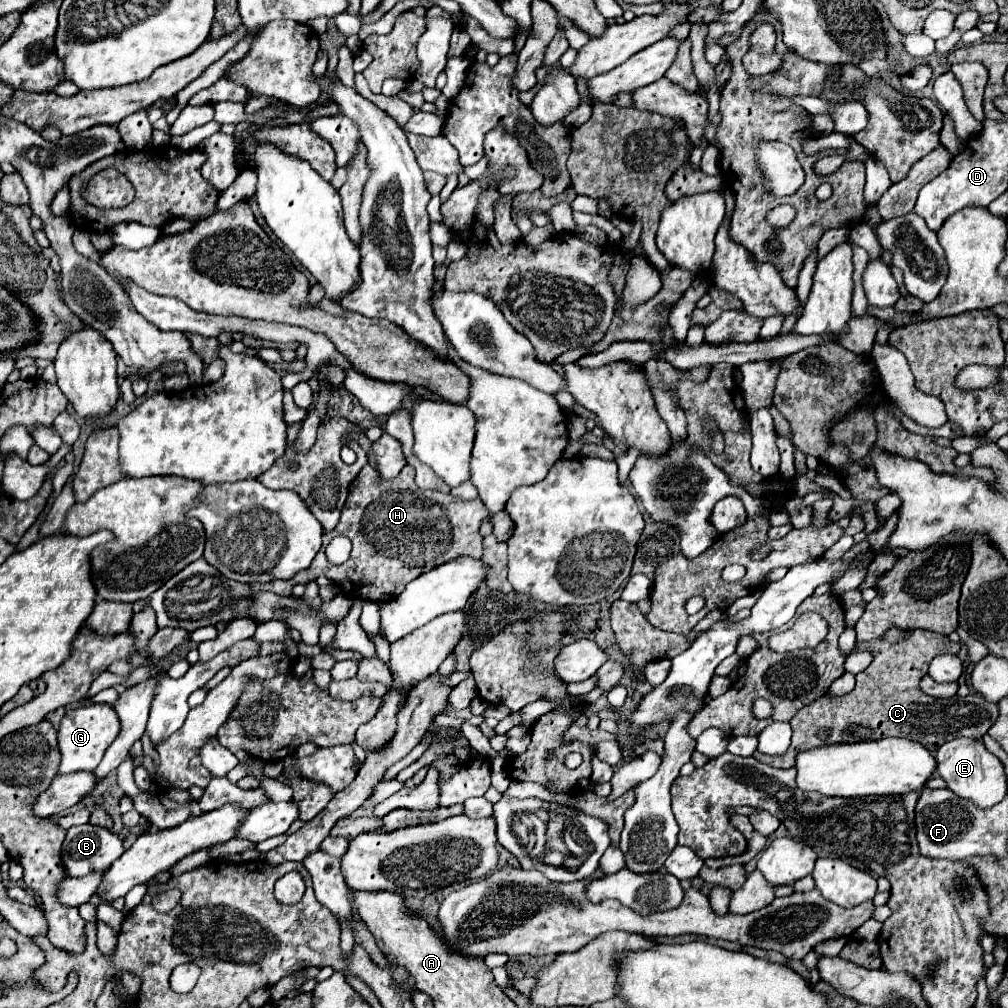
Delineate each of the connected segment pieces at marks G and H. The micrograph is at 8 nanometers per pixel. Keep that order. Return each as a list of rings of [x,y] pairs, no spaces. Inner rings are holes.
[[[84,704],[80,708],[72,708],[64,714],[58,730],[58,746],[62,754],[60,774],[78,772],[78,770],[94,770],[104,758],[106,748],[116,740],[122,724],[120,718],[110,704]]]
[[[366,464],[352,482],[340,522],[334,532],[326,534],[324,548],[314,558],[314,564],[306,572],[298,572],[298,576],[288,582],[254,584],[254,588],[288,596],[296,584],[308,584],[324,574],[342,588],[344,596],[384,602],[388,600],[384,596],[398,596],[410,580],[444,562],[458,556],[480,558],[484,552],[480,526],[488,516],[490,512],[480,500],[460,500],[456,496],[418,488],[412,466],[404,466],[398,478],[382,480],[378,472]],[[336,536],[348,536],[352,542],[352,554],[340,566],[328,562],[324,554],[326,546]]]

